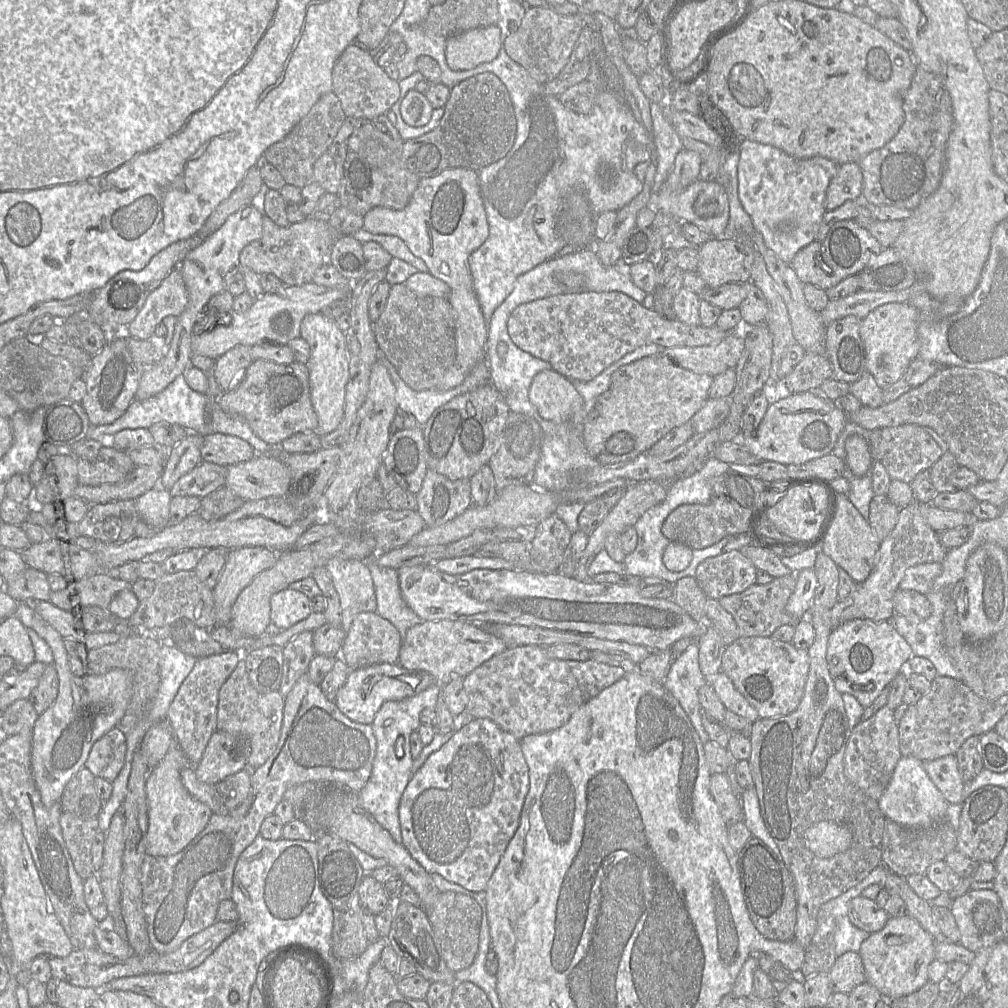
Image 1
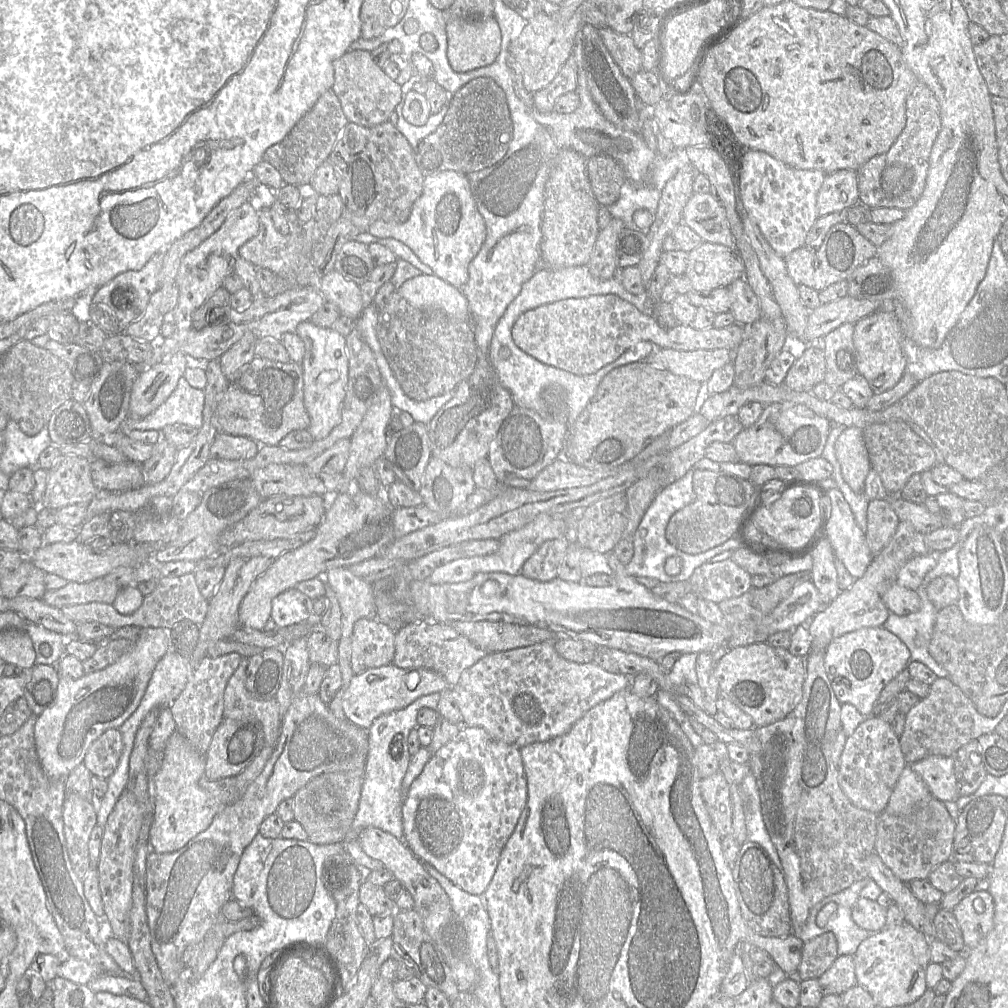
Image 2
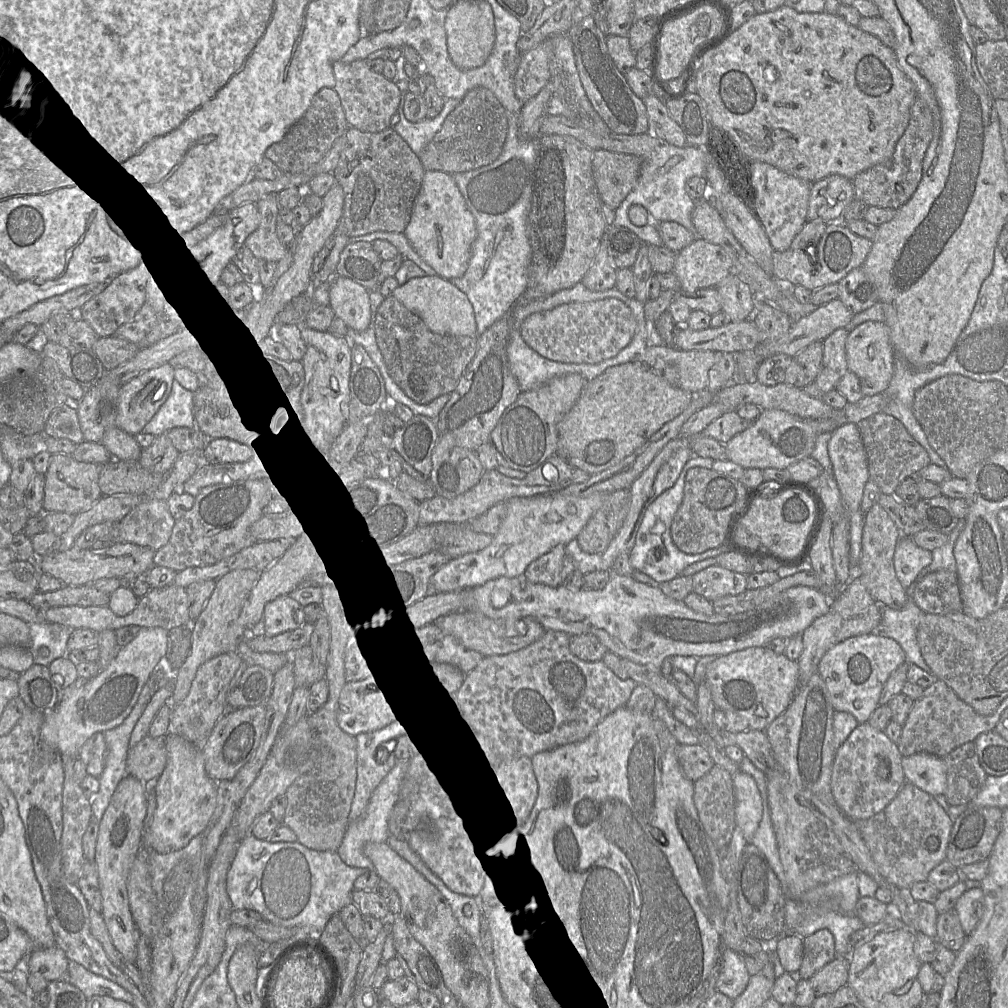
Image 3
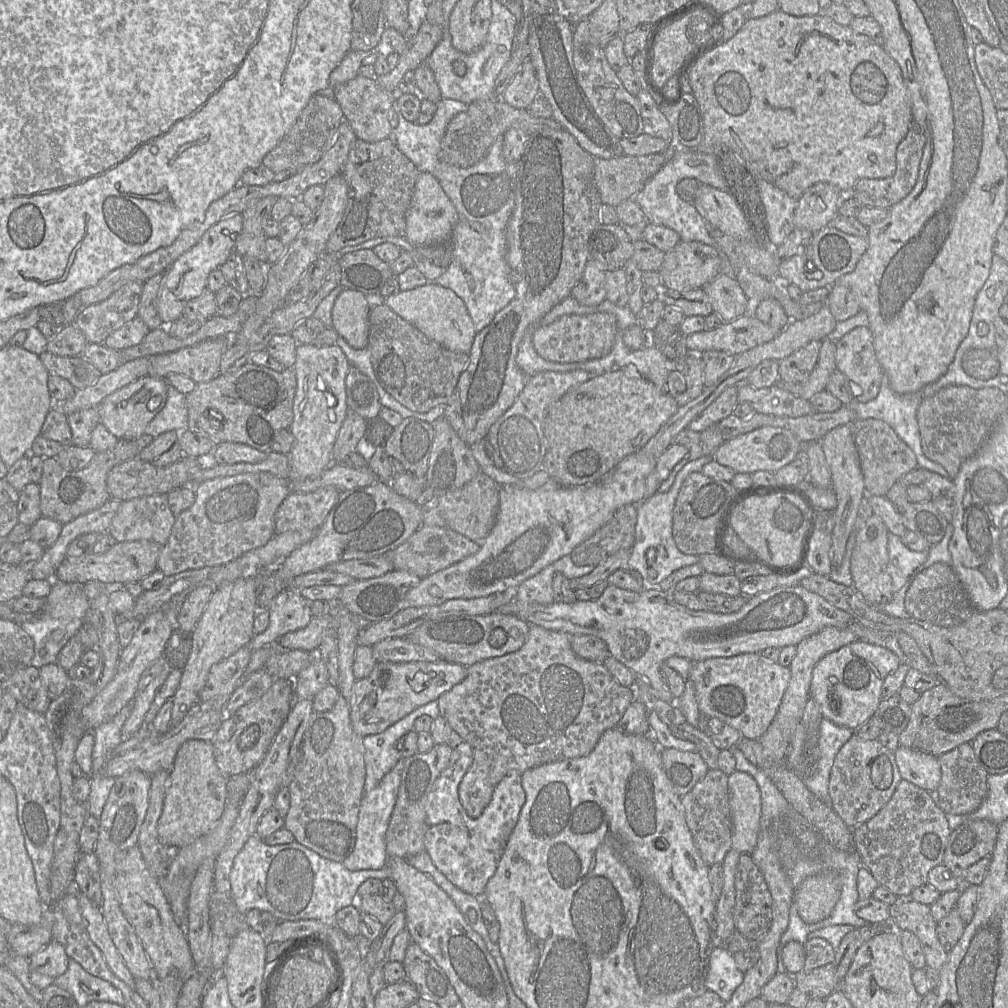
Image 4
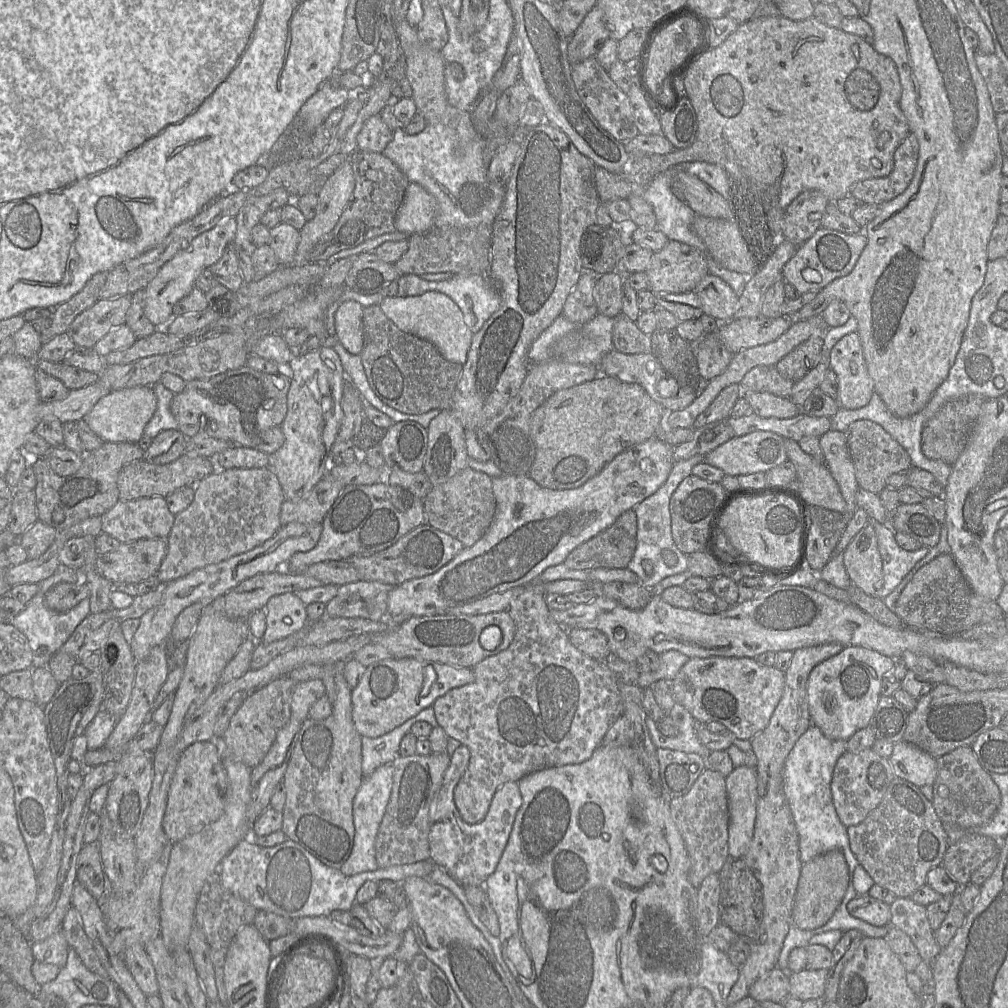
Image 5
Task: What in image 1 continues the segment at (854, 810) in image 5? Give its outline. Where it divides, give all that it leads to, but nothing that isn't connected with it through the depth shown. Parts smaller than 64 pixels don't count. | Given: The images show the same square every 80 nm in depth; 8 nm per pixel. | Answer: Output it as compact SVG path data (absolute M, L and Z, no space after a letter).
M885 705L874 716L861 721L853 728L844 754L844 772L851 783L878 801L901 757L899 724L895 722L894 710Z

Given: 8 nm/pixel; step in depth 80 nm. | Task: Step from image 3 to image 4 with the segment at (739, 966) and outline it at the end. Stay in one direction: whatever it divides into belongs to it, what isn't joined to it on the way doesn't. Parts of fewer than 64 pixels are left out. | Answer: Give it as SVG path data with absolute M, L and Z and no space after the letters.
M709 944L709 967L705 987L717 993L726 1003L742 983L744 973L736 966L733 954L722 946Z

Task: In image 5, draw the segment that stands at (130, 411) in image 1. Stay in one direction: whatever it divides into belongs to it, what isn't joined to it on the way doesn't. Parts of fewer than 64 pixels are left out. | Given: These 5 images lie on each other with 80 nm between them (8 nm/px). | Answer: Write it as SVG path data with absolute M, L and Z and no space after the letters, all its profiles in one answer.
M156 382L150 387L152 387L157 397L157 408L151 420L144 428L144 436L153 439L164 430L178 429L178 423L170 411L170 404L174 393L160 382Z

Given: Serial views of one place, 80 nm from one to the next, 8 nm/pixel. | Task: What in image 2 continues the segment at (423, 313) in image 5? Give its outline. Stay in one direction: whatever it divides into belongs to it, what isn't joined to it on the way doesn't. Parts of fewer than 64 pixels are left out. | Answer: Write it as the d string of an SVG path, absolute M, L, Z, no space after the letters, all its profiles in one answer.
M434 274L408 279L397 291L413 307L438 310L452 319L470 321L468 301L461 290Z

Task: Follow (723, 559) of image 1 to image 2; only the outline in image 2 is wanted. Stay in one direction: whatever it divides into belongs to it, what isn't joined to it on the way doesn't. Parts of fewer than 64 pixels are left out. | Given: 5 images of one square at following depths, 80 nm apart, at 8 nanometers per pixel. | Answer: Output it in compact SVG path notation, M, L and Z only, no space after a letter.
M731 558L720 562L704 563L689 579L690 590L699 598L720 603L741 596L752 588L752 575Z

